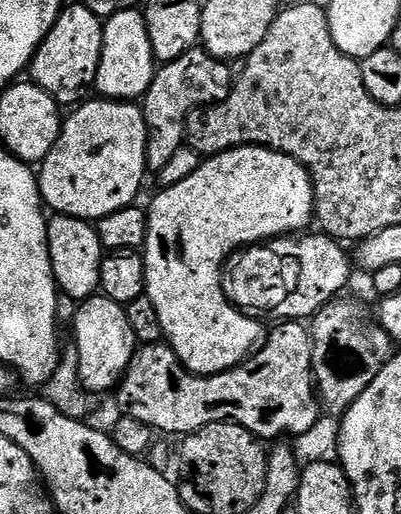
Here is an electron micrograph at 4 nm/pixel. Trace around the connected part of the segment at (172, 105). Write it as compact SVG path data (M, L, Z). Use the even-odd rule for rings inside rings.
M199 46L155 71L152 86L140 104L142 117L146 119L146 167L151 173L156 174L168 166L168 162L172 162L172 154L183 147L188 113L228 98L232 87L230 68L227 61L217 60Z

